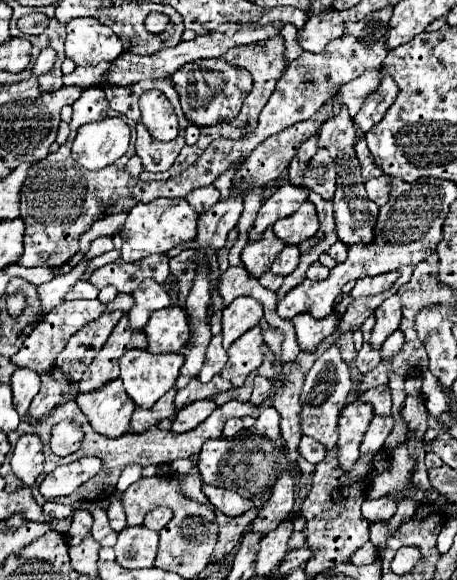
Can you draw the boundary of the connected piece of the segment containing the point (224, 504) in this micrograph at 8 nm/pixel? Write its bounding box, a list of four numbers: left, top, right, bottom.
[202,485,254,517]

